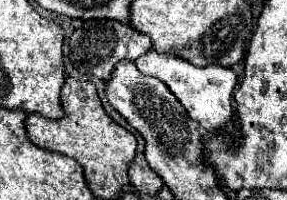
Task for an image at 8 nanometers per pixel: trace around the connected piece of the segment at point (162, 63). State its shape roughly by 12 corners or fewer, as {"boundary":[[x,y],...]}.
{"boundary":[[147,51],[135,61],[161,79],[205,129],[233,117],[235,73]]}

